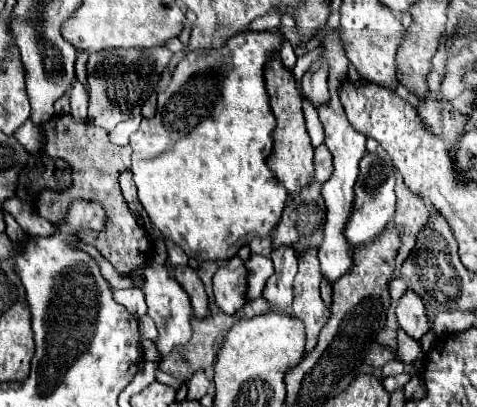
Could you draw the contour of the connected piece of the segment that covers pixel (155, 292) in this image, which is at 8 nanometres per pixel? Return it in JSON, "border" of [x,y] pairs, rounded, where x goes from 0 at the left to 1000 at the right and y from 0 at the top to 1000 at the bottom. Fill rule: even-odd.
{"border":[[[319,646],[306,661],[306,695],[298,705],[302,725],[306,725],[306,749],[310,749],[310,774],[323,784],[327,803],[331,803],[331,862],[340,867],[340,877],[348,877],[356,862],[386,853],[386,843],[394,843],[394,833],[403,828],[403,803],[398,803],[398,774],[403,774],[403,749],[398,749],[398,730],[394,720],[382,710],[382,700],[361,686],[348,666],[344,651],[327,651]]]}

